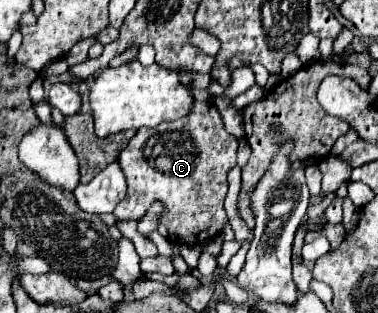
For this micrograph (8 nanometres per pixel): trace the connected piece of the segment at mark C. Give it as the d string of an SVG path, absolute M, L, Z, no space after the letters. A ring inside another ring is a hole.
M194 102L186 118L142 128L120 152L128 194L116 206L118 220L140 220L154 202L164 204L158 232L172 242L202 244L220 234L226 218L226 174L236 166L238 140L226 132L214 102Z

